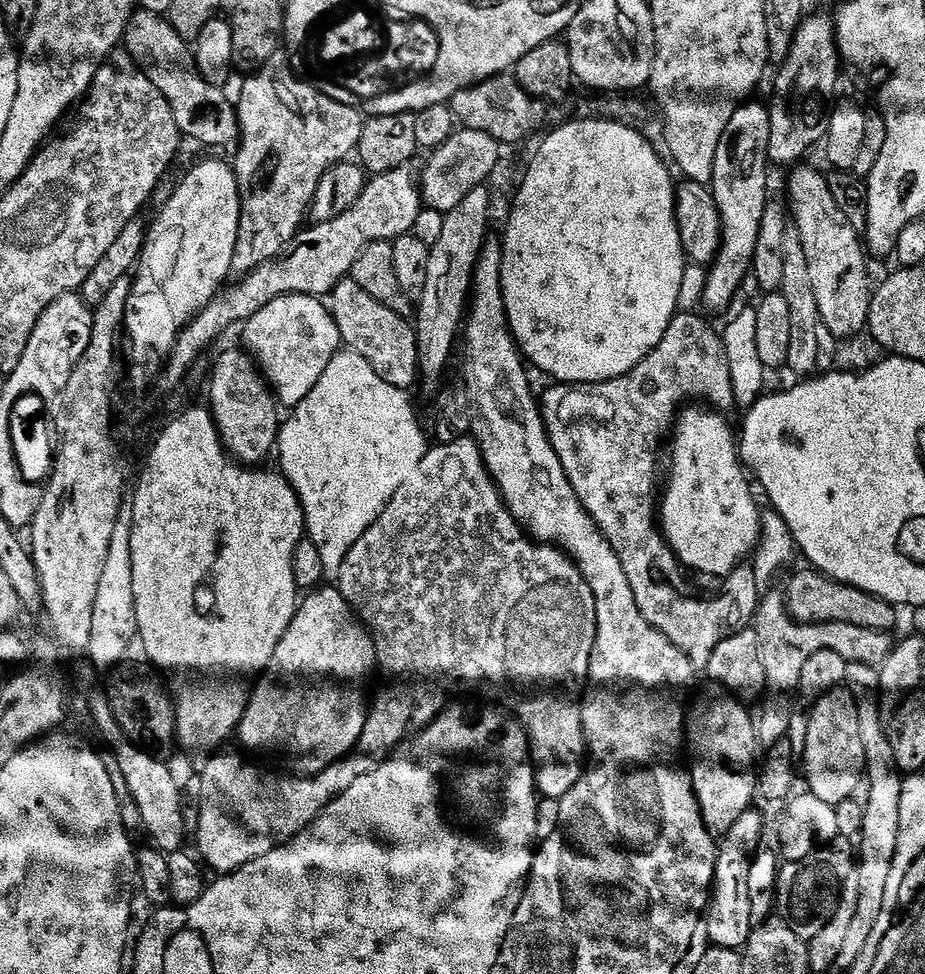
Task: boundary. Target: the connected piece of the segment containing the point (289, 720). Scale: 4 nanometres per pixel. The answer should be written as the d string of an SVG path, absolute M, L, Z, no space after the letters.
M317 587L315 590L309 591L308 596L299 601L294 618L290 622L290 626L286 630L286 634L278 642L278 646L274 650L272 660L264 669L262 675L255 681L254 687L251 689L248 705L244 708L244 716L238 725L238 737L252 752L273 752L276 756L285 756L292 763L291 771L301 776L316 776L322 770L326 770L337 760L343 760L359 745L360 735L368 721L368 709L370 707L369 697L364 697L364 687L368 684L368 679L372 676L372 671L377 671L375 642L372 640L372 633L364 627L363 620L354 611L351 604L346 602L346 598L342 598L339 587L324 588Z

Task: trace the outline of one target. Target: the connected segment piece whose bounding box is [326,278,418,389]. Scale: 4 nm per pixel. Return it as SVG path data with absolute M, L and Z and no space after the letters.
M351 278L340 280L326 300L326 307L331 312L340 331L340 339L351 351L358 353L390 386L407 389L408 380L417 379L416 341L410 338L410 324L405 317L394 310L382 306L358 282Z

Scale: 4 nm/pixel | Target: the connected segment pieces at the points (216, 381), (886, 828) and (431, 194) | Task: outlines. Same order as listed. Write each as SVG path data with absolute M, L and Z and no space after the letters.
M237 348L222 353L212 370L210 368L210 378L212 374L212 381L208 384L208 396L212 399L210 411L212 421L216 423L216 429L220 432L224 451L233 460L245 466L260 466L271 452L273 455L282 420L281 417L276 417L277 397L260 369L256 367L256 361L247 351Z
M849 663L847 683L853 696L858 698L860 710L860 729L862 730L862 746L864 747L864 763L866 765L866 792L872 795L872 808L864 808L868 816L868 840L862 836L858 840L858 869L861 874L860 901L857 913L847 931L844 952L852 956L852 952L865 951L864 943L872 936L872 927L876 924L880 912L885 911L884 891L886 878L890 878L890 866L898 846L898 806L904 785L902 773L896 766L892 738L889 729L880 721L881 701L878 699L880 689L879 671L871 664Z
M460 128L454 131L449 140L435 149L423 174L420 177L421 199L432 210L448 213L474 188L483 185L500 160L500 142L485 131Z

